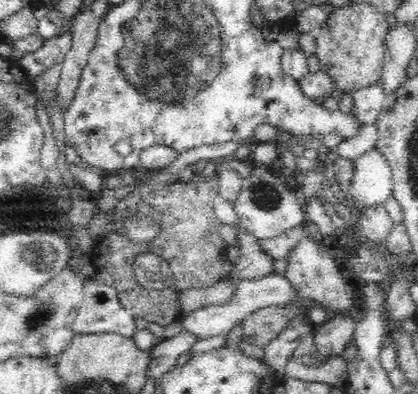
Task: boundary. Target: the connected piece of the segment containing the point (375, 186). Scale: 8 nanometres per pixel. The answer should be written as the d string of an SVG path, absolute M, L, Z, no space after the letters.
M370 150L360 156L355 162L356 171L352 180L354 199L359 210L363 204L386 202L392 196L391 169L385 157L377 151Z

